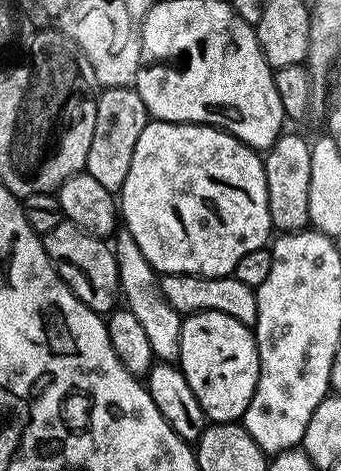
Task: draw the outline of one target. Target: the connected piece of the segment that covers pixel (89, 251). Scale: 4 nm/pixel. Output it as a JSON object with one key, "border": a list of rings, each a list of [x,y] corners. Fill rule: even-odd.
{"border":[[[64,220],[47,234],[41,235],[41,240],[60,280],[64,280],[70,291],[85,306],[92,308],[92,312],[106,316],[119,305],[118,261],[107,239],[98,238],[94,234],[89,234],[84,228]]]}

